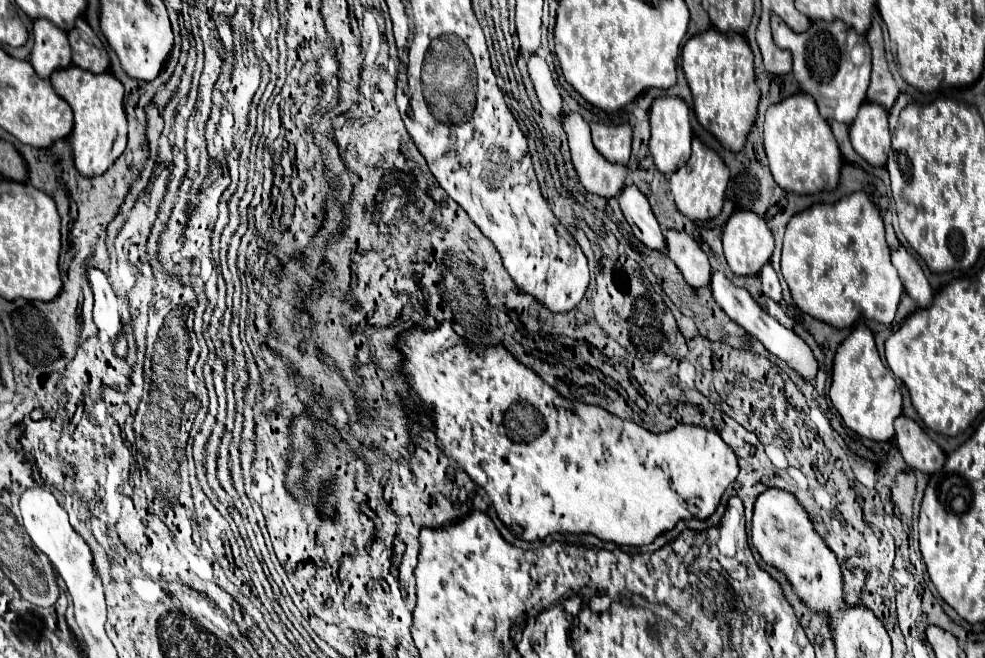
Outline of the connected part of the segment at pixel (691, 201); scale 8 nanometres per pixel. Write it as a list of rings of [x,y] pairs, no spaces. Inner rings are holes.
[[[692,139],[692,155],[684,167],[672,173],[670,193],[682,215],[686,215],[692,221],[706,221],[706,219],[714,219],[722,211],[728,179],[730,179],[730,171],[724,165],[724,161],[718,157],[718,153],[706,147],[700,139]]]

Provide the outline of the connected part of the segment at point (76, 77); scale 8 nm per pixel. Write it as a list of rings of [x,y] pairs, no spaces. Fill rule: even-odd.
[[[70,65],[68,69],[60,69],[50,77],[50,83],[58,91],[62,99],[68,101],[68,105],[74,111],[74,129],[68,137],[72,151],[74,151],[74,163],[76,169],[86,175],[102,175],[126,149],[128,141],[128,123],[124,113],[124,87],[112,73],[88,73],[76,65]]]

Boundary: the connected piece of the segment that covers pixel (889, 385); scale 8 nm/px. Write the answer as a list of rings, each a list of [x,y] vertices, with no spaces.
[[[864,323],[856,325],[856,329],[840,343],[832,367],[830,399],[844,425],[866,439],[890,441],[894,437],[894,419],[902,413],[902,395],[896,393],[896,389],[896,379],[880,361],[872,331]]]

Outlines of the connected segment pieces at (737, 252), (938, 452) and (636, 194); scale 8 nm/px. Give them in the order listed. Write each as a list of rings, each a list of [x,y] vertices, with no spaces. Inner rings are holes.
[[[752,211],[732,213],[724,225],[722,243],[734,275],[758,275],[774,251],[774,237],[766,221]]]
[[[900,415],[896,419],[896,445],[904,457],[904,461],[922,471],[922,473],[936,473],[942,469],[946,455],[944,451],[928,437],[928,433],[912,419]]]
[[[628,185],[626,189],[620,191],[618,203],[620,203],[620,209],[622,209],[626,221],[630,223],[634,235],[648,249],[664,251],[666,239],[662,235],[662,229],[650,209],[650,205],[648,205],[648,199],[640,193],[640,189],[636,185]]]

